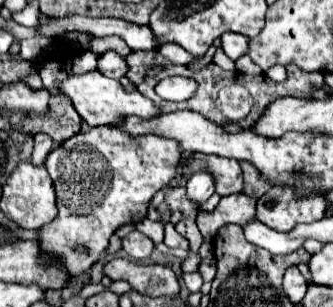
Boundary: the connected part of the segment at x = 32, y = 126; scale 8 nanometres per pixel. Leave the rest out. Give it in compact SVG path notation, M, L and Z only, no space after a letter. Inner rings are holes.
M63 93L51 97L49 109L51 109L51 117L25 117L23 131L33 135L47 133L53 137L57 145L69 139L71 135L79 133L79 115Z

